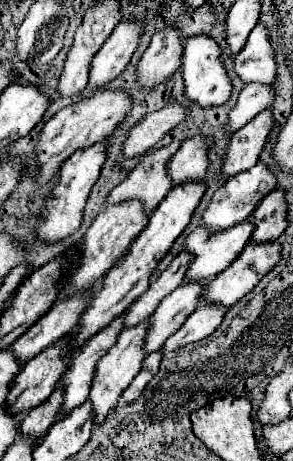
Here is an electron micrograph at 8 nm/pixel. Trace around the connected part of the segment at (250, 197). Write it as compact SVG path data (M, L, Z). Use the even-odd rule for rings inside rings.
M257 163L249 171L243 171L243 173L237 173L235 177L229 177L225 181L225 185L215 191L209 207L205 209L205 213L203 213L203 227L209 233L217 233L217 231L225 231L225 229L235 227L237 223L247 221L247 217L251 215L255 205L267 193L271 193L273 189L275 189L275 177L273 177L273 173L263 163Z

